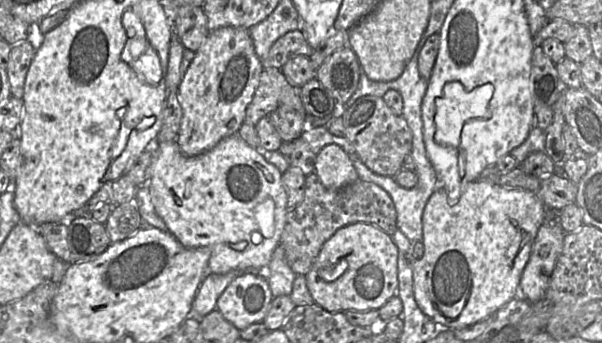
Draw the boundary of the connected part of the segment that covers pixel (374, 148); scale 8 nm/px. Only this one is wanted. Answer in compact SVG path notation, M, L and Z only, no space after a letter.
M366 95L357 99L345 108L342 115L345 134L344 137L354 146L361 161L374 173L382 176L395 177L403 169L403 162L411 154L413 135L410 127L402 115L395 114L382 97Z

